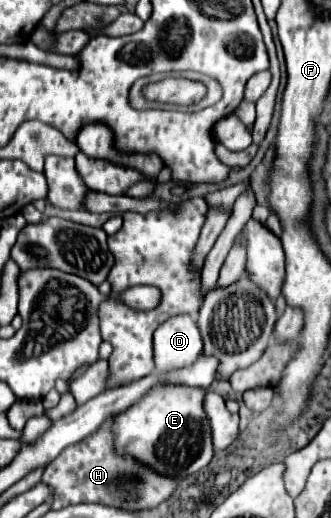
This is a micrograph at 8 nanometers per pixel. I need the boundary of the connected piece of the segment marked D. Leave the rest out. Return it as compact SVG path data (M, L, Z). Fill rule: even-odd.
M176 315L154 331L156 371L172 371L190 365L202 353L200 327L190 315Z

